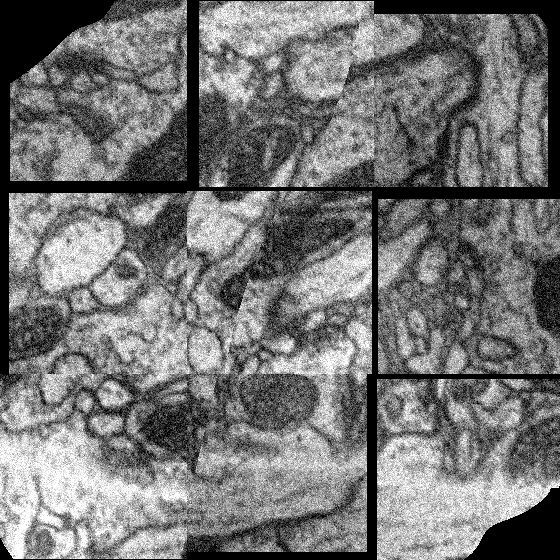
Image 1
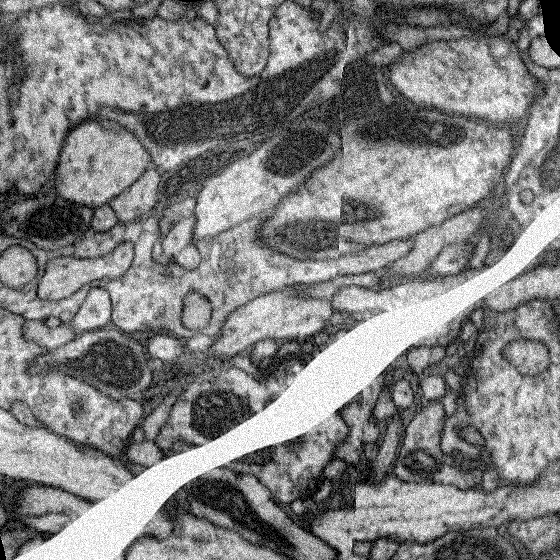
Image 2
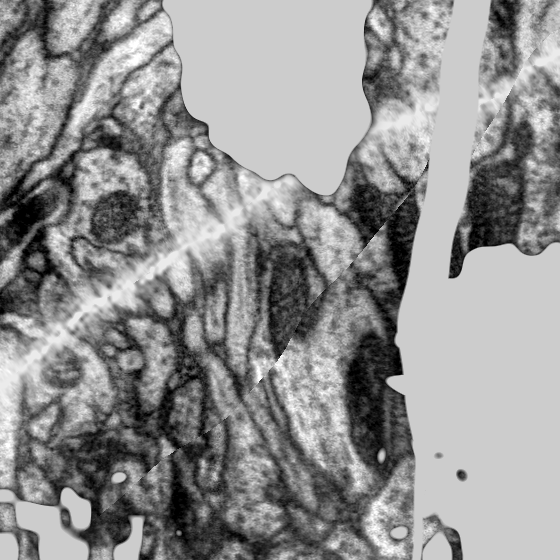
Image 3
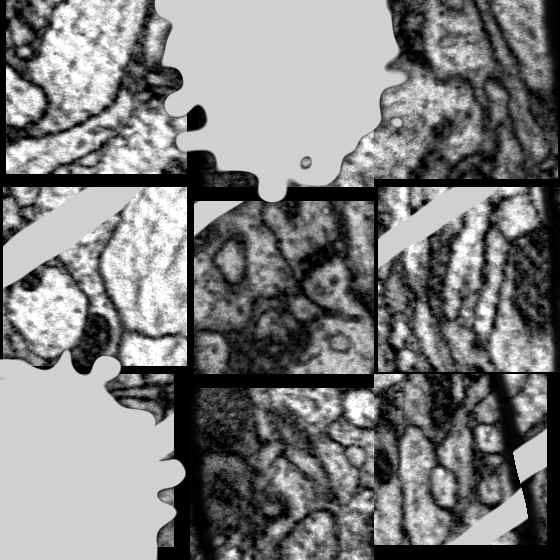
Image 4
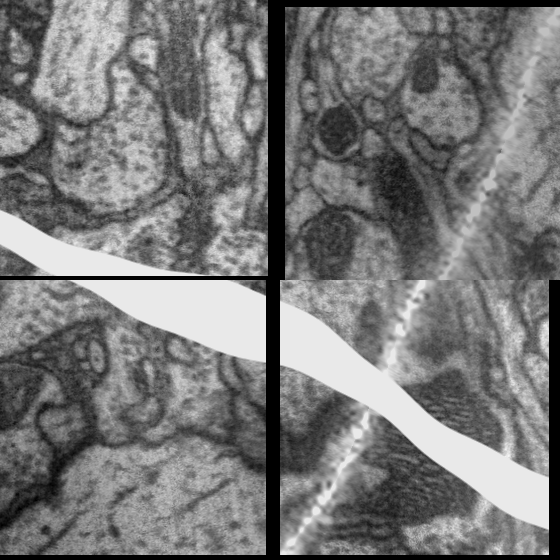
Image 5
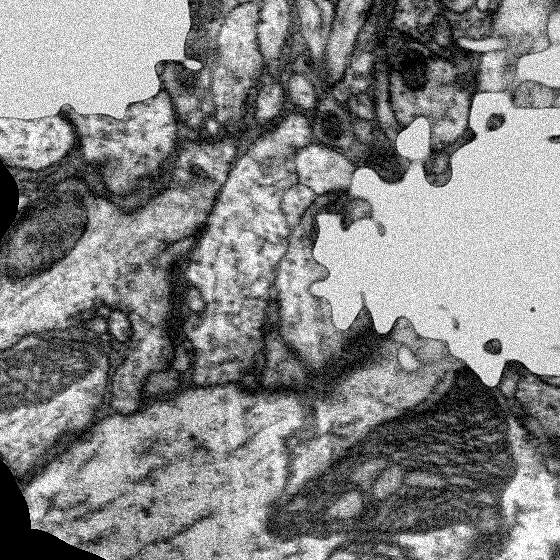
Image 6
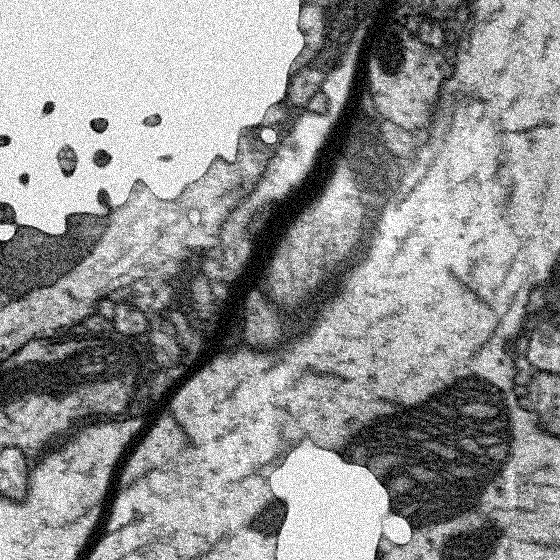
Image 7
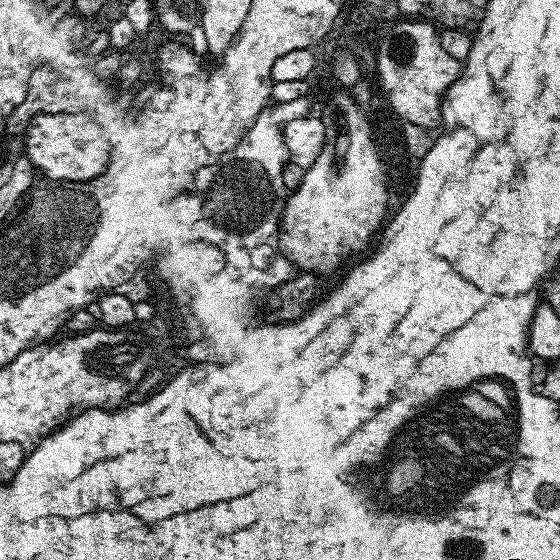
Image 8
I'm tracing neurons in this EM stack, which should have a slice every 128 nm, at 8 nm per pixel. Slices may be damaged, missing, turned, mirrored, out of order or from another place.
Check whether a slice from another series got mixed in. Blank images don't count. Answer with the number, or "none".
none

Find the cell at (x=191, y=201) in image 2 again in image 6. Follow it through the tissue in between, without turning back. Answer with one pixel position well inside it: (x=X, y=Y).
(x=363, y=130)

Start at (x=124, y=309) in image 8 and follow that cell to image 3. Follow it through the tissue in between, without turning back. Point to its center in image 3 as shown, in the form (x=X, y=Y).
(x=131, y=361)

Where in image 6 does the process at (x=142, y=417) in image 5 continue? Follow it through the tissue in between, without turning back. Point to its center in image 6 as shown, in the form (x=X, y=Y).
(x=157, y=383)

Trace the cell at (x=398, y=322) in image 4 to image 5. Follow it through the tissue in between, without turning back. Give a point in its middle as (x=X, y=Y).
(x=150, y=371)

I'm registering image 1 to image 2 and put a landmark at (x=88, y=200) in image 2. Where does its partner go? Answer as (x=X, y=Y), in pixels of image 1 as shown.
(x=66, y=293)

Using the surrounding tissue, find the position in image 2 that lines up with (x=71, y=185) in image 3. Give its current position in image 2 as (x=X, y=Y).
(x=215, y=487)

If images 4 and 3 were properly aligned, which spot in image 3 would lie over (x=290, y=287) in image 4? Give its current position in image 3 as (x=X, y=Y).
(x=59, y=460)

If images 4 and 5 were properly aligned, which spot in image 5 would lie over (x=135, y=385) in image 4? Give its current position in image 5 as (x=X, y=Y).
(x=133, y=213)

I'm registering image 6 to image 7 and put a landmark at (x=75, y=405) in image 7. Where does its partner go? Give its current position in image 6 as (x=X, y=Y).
(x=62, y=398)

